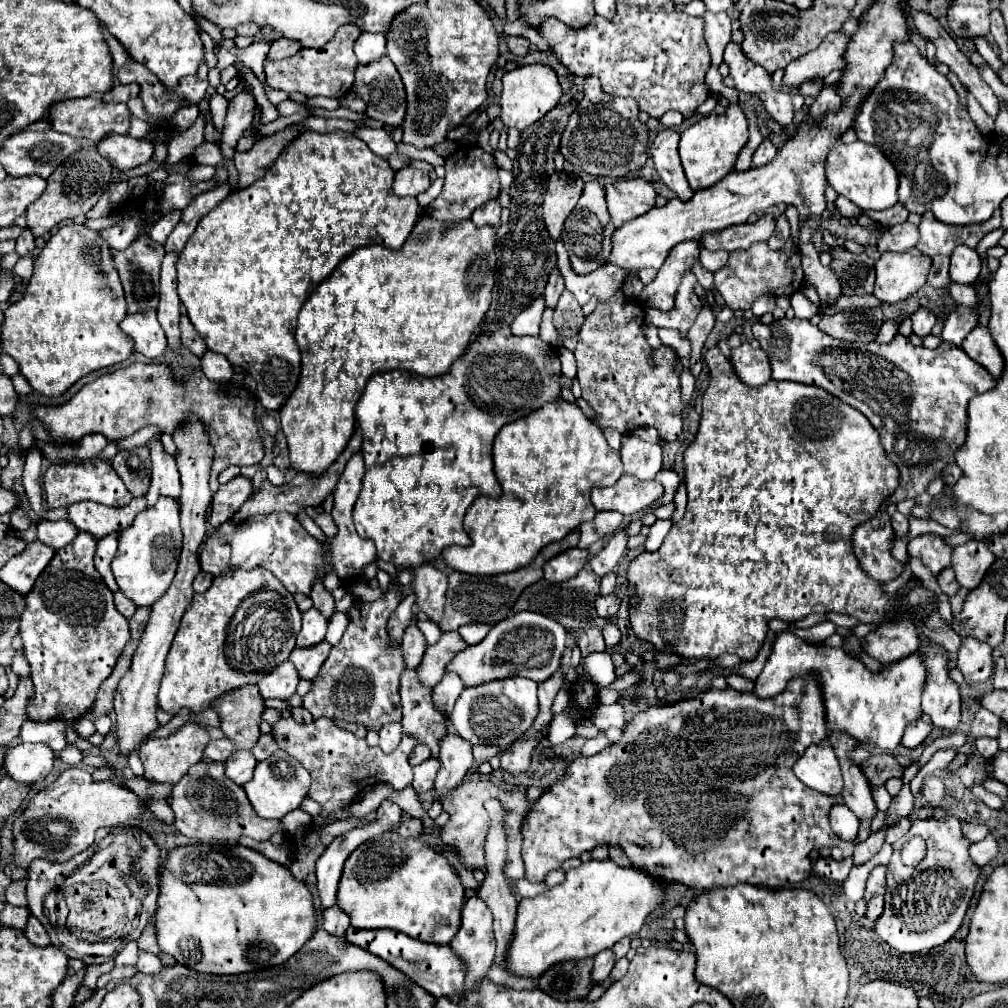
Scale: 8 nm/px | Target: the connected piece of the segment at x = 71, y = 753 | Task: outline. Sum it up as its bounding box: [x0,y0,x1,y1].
[59,746,83,766]

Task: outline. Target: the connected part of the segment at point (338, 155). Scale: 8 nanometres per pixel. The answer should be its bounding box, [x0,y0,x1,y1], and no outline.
[177,130,419,412]

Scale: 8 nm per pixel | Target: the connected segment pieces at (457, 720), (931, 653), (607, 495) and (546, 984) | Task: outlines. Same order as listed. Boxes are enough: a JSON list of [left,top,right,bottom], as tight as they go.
[[449,678,537,750],[921,640,961,732],[591,474,663,516],[537,960,593,1000]]

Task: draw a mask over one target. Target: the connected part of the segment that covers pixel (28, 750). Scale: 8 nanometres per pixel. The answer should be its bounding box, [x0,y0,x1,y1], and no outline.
[3,744,53,786]

